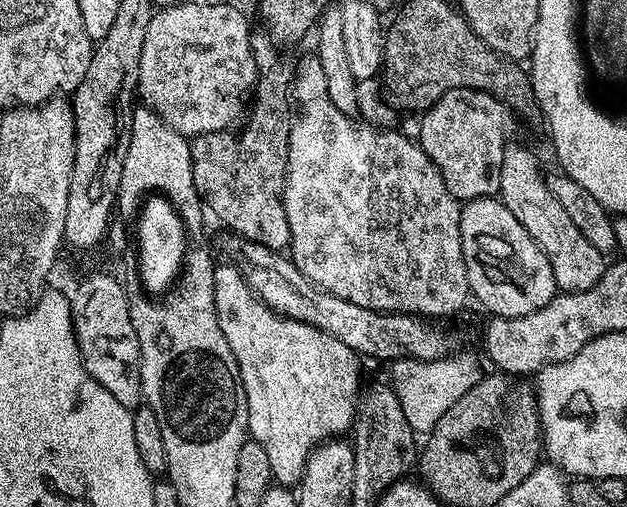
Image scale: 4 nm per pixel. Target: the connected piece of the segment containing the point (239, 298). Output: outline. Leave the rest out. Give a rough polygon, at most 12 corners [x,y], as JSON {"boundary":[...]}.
{"boundary":[[218,263],[215,312],[248,435],[296,485],[344,437],[362,357]]}

